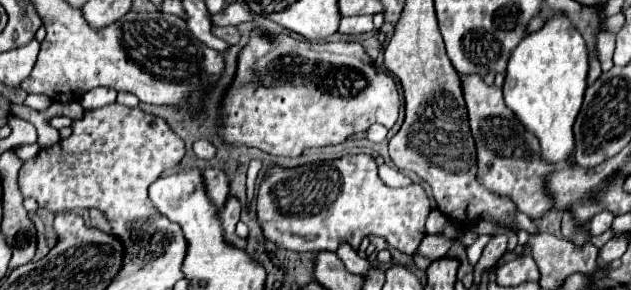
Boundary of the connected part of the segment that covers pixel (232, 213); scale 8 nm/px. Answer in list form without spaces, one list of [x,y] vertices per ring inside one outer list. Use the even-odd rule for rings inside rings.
[[[229,197],[227,205],[219,212],[219,219],[225,231],[227,231],[227,241],[237,248],[245,248],[247,244],[246,239],[239,239],[235,233],[236,224],[240,220],[241,203],[235,197]]]

